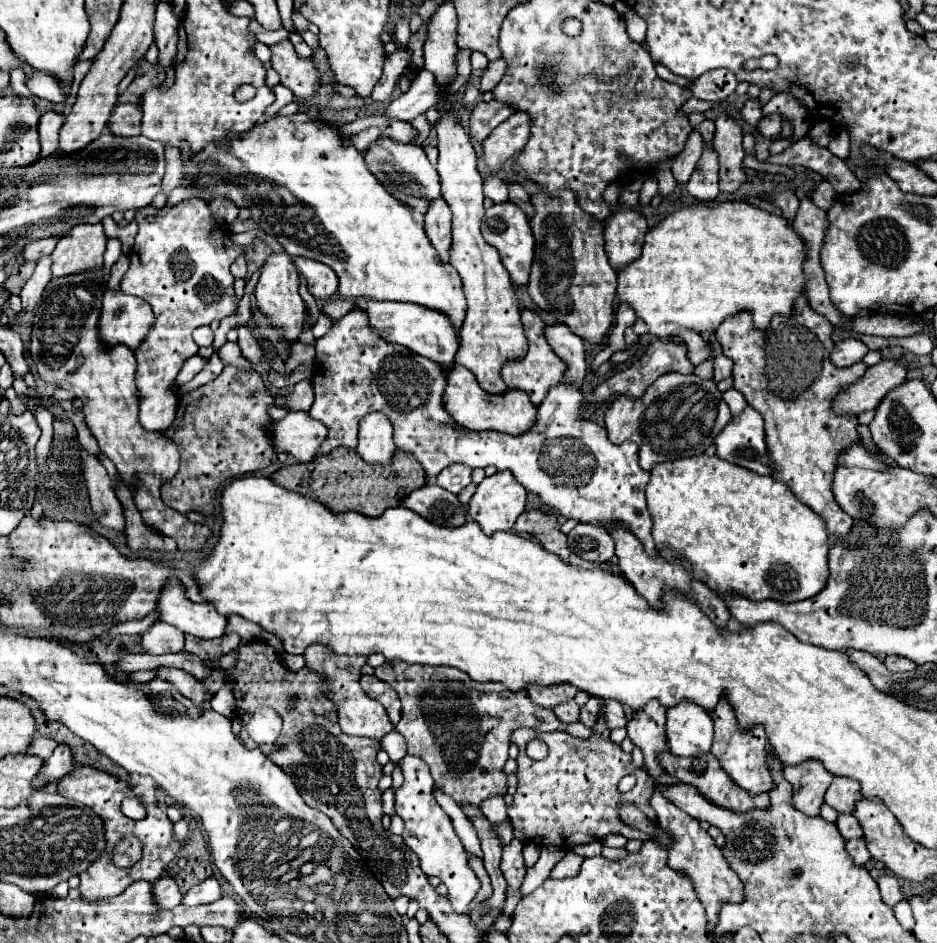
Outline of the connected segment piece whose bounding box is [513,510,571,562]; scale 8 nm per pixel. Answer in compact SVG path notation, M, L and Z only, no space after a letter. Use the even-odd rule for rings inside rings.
M529 510L523 512L513 528L517 534L523 532L531 532L535 536L535 540L545 546L549 552L557 554L561 560L569 562L571 552L567 548L567 538L565 534L559 530L557 524L557 516L551 512L543 512L543 510Z

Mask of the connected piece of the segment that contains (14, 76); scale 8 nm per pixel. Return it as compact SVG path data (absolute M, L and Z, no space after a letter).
M14 69L10 71L9 75L11 88L18 94L25 96L34 102L34 100L32 99L33 95L31 94L31 92L29 92L29 89L25 84L26 75L24 71L21 69Z

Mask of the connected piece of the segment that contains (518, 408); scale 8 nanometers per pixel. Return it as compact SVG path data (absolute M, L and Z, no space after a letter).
M453 364L447 370L447 386L445 386L445 394L443 394L443 408L451 414L451 418L467 428L467 430L475 430L475 432L483 432L483 430L497 430L497 432L505 432L505 434L525 434L531 428L531 422L535 422L535 414L537 408L531 406L527 394L523 392L515 392L509 390L503 396L493 396L487 394L475 380L475 376L459 364Z

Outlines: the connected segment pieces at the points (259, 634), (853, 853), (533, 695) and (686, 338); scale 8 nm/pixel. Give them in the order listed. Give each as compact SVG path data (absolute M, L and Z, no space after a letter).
M231 616L229 618L229 626L227 626L227 630L233 630L233 632L237 632L243 640L265 640L265 642L269 642L279 654L283 654L283 646L281 646L281 642L273 636L273 634L267 634L267 632L263 632L255 622L249 622L249 620L245 620L245 618L241 618L241 616Z
M861 838L859 840L847 840L845 842L845 850L853 858L853 862L859 864L859 866L863 866L865 862L871 860L871 854L869 854L869 850L865 846L865 840L861 840Z
M529 686L527 692L529 692L529 698L537 706L549 708L549 710L553 710L555 706L571 700L577 694L577 690L573 686L547 686L547 688L543 688L543 686Z
M679 330L679 334L675 334L673 340L675 342L685 342L685 346L687 346L687 358L695 366L701 364L701 362L705 362L713 354L713 346L707 344L701 338L701 334L695 334L691 330Z

